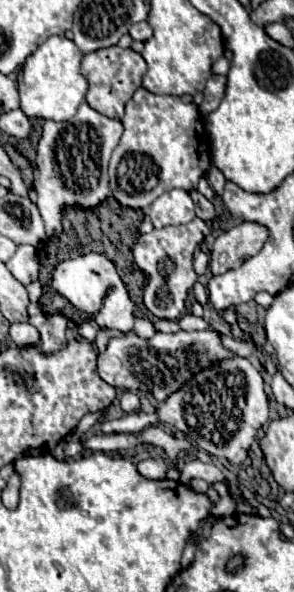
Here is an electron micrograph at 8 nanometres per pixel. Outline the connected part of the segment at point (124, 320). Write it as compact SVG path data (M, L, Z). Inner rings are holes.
M124 283L116 285L116 289L110 289L104 297L104 303L100 311L96 313L96 323L100 327L118 329L118 331L130 331L134 327L134 303L124 287Z

